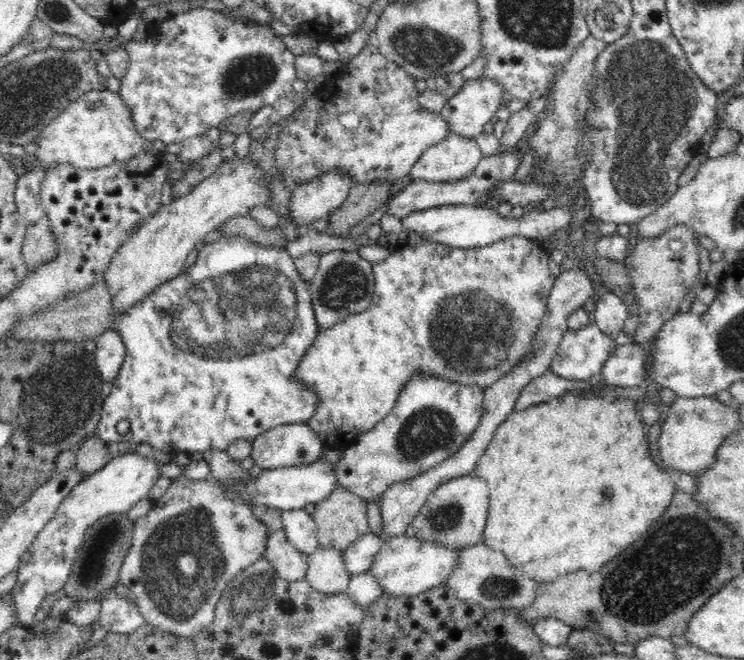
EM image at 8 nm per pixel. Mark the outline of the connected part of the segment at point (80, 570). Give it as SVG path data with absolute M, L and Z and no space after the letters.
M124 512L104 516L88 528L84 545L80 548L78 558L74 560L72 574L63 586L67 596L80 602L101 599L106 596L106 592L111 592L112 586L117 585L123 560L132 546L133 526L134 521Z

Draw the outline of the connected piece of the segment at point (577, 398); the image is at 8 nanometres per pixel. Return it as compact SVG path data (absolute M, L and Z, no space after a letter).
M590 390L586 394L581 394L581 392L577 394L576 392L571 396L566 394L560 398L550 398L548 402L530 406L522 412L513 411L499 426L490 446L480 457L472 474L478 479L484 478L490 488L490 510L488 510L490 518L488 518L486 530L483 532L482 542L490 551L503 552L507 562L513 566L516 576L534 578L536 582L552 582L556 576L576 572L576 570L585 570L588 574L598 572L608 560L612 560L614 556L624 552L632 542L636 542L636 538L640 538L648 530L648 526L652 526L652 522L664 514L664 510L668 508L677 489L672 478L668 476L668 472L663 472L658 468L658 464L653 459L654 454L648 450L648 432L644 430L641 414L638 410L639 406L628 401L627 398L618 398L618 401L612 401L611 398L603 396L599 390Z

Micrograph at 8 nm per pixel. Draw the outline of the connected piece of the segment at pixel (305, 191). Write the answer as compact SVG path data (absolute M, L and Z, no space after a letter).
M332 170L293 187L288 206L291 222L300 227L328 219L346 201L354 184L351 176Z

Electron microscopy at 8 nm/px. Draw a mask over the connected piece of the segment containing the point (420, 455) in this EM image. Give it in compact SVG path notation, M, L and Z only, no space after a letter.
M416 373L400 389L398 402L388 417L380 420L372 430L360 435L354 443L342 450L339 462L334 465L338 479L335 486L353 492L366 503L375 503L388 490L388 486L420 477L434 466L443 464L456 454L458 448L462 448L471 438L470 435L476 433L484 415L485 389L475 384L462 385L444 377Z

